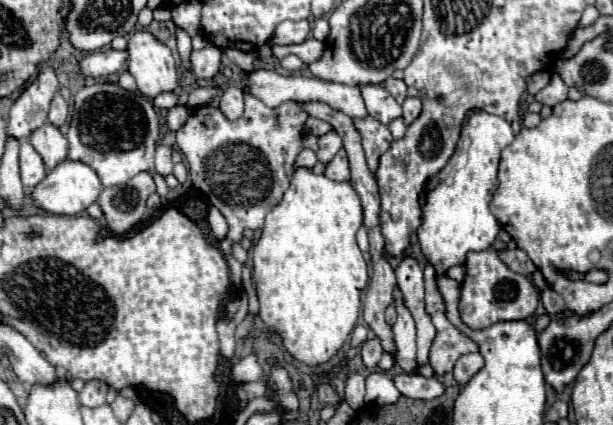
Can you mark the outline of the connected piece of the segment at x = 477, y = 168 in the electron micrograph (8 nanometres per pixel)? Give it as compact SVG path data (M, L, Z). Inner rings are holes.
M474 111L462 127L456 153L448 165L426 183L422 225L416 233L422 253L434 265L438 277L444 275L450 267L462 265L468 251L484 251L494 243L500 225L490 213L490 199L498 185L496 173L500 151L512 141L514 133L504 117L490 115L486 111ZM460 151L464 161L460 159Z

